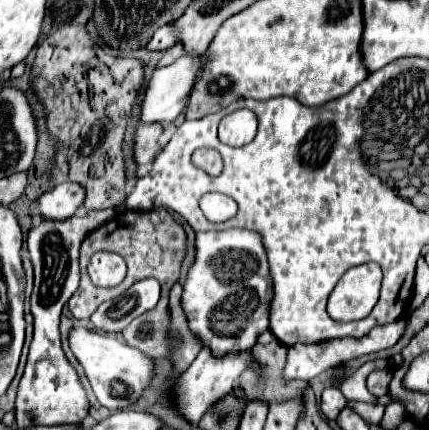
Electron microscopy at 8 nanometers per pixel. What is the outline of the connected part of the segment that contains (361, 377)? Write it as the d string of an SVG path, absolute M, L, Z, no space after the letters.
M376 359L368 361L358 367L342 385L340 385L340 391L346 395L346 399L354 399L354 401L366 401L366 403L374 403L374 405L388 405L392 399L390 395L386 397L374 397L368 393L366 387L367 376L376 368L385 369L389 365L389 362L384 359Z

